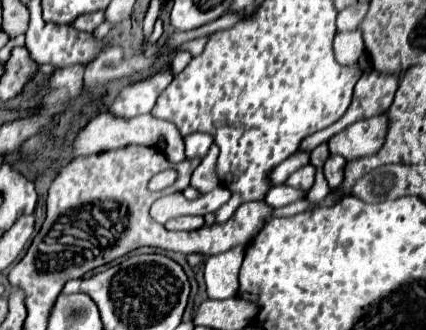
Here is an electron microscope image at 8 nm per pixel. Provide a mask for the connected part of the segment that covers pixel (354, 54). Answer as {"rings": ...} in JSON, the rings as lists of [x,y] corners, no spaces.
{"rings":[[[352,30],[352,32],[338,32],[334,38],[334,58],[338,64],[356,64],[360,54],[364,52],[364,42],[360,36],[360,30]]]}

